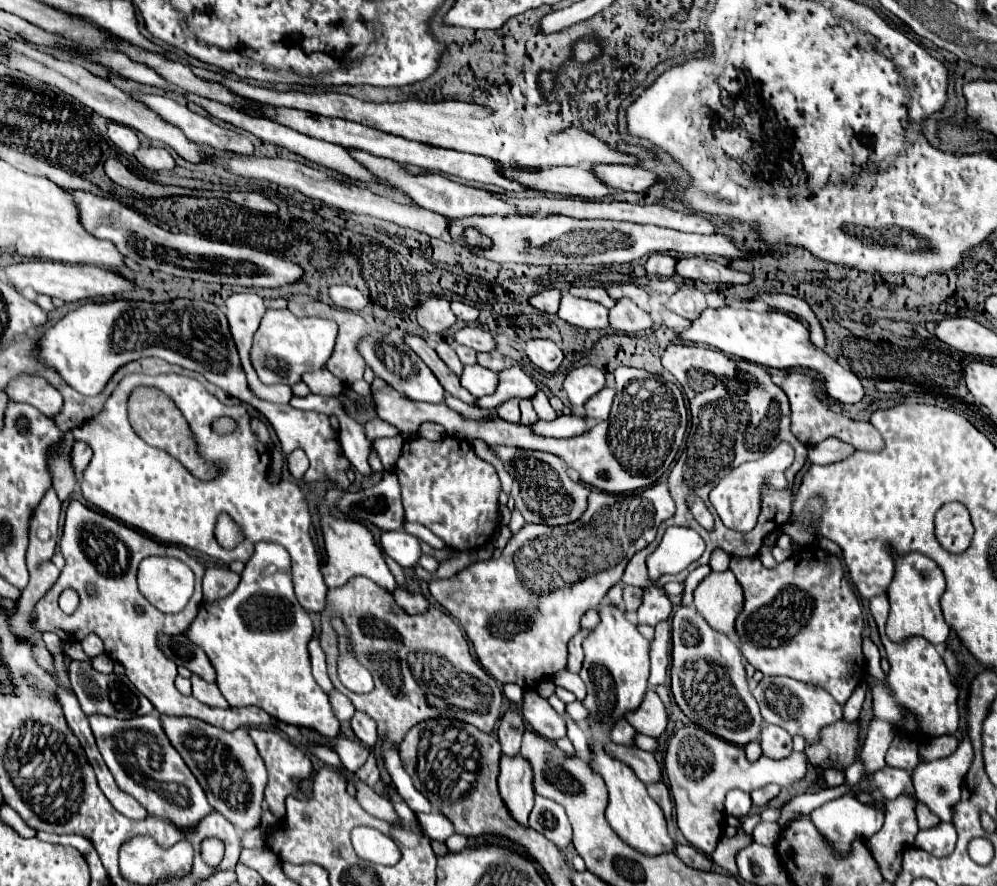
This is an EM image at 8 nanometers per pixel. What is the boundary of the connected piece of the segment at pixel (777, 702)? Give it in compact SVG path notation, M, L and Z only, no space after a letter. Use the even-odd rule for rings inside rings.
M763 677L753 689L753 697L761 707L761 715L767 723L783 727L789 735L803 735L805 741L817 741L819 731L843 717L843 707L825 691L815 685L791 679L791 677Z

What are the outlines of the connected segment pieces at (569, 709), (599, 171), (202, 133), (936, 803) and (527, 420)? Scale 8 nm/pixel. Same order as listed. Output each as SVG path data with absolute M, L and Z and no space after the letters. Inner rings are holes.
M575 701L573 703L566 705L566 712L573 718L575 721L580 721L587 718L588 711L583 707L582 703Z
M591 165L589 169L601 183L621 191L647 191L655 183L655 175L637 165Z
M133 91L129 95L135 97L137 101L143 101L143 105L147 105L153 113L159 113L159 117L163 117L171 125L179 127L187 135L187 139L193 143L211 145L217 149L229 149L235 153L245 153L245 155L255 153L253 143L245 135L225 129L225 127L209 121L207 117L193 113L185 105L179 105L177 101L173 101L169 97L149 95L149 93L139 93L139 91Z
M965 737L959 743L959 749L951 757L920 764L915 768L913 778L911 774L917 799L923 805L927 805L941 821L951 821L951 817L953 817L953 807L961 797L961 781L963 781L963 777L971 765L971 759L973 759L973 749L971 749L969 739Z
M521 399L519 407L521 407L521 423L523 425L531 425L531 423L537 421L537 413L535 413L535 409L533 409L529 399Z

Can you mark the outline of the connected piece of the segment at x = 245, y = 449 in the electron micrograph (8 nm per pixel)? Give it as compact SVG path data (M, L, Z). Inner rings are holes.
M127 375L109 397L109 403L105 403L103 413L95 415L83 427L73 429L73 435L75 439L85 439L93 449L93 459L83 471L83 479L79 483L83 497L93 507L161 541L197 549L209 557L221 559L227 565L233 561L247 563L255 543L259 541L279 543L291 555L293 585L301 607L305 611L323 611L327 585L323 581L319 555L309 533L311 511L305 501L305 493L297 483L267 481L271 457L267 447L253 433L249 413L243 405L223 405L207 393L199 381L181 375ZM143 385L161 389L177 405L189 423L199 455L219 469L215 479L197 479L167 451L147 445L133 431L127 419L127 401L129 395ZM219 415L237 419L237 433L225 437L213 435L211 421ZM221 513L227 513L245 537L233 549L221 547L215 537L215 525Z

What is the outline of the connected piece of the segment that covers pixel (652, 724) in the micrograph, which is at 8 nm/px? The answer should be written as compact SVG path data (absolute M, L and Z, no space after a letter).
M653 689L647 691L643 705L635 713L627 713L627 721L631 725L635 725L635 729L640 734L655 738L659 738L665 733L665 729L667 729L665 719L667 719L665 705L661 703L659 695Z

